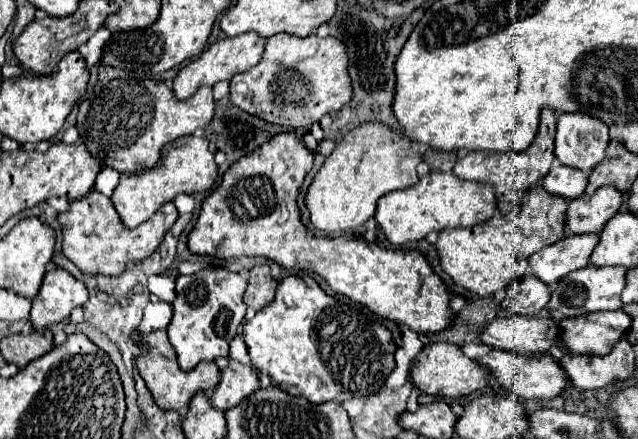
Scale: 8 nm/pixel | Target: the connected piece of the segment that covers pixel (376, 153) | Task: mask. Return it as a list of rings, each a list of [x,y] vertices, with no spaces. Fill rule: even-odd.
[[[381,123],[357,125],[335,145],[331,155],[325,157],[305,199],[315,229],[323,233],[355,229],[373,217],[379,197],[419,181],[415,167],[421,163],[421,155],[413,151],[413,143],[405,141],[405,137],[399,141],[391,137],[401,135]]]

